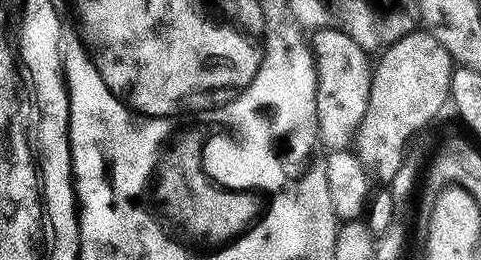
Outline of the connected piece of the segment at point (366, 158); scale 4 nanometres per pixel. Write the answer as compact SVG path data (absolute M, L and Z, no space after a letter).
M419 30L412 34L406 34L404 38L387 43L385 46L386 53L383 54L372 68L372 86L370 87L370 97L368 98L368 110L364 110L364 122L360 122L358 127L358 134L356 137L356 151L360 162L366 167L366 171L370 173L371 177L375 181L384 180L384 182L390 182L396 176L396 172L400 170L402 164L407 163L408 156L406 156L406 143L413 138L417 132L422 132L438 115L442 112L442 107L447 107L450 99L450 83L452 82L452 74L456 67L456 61L453 56L450 55L450 51L446 49L446 44L441 38L441 35L437 31L426 32L427 30Z

